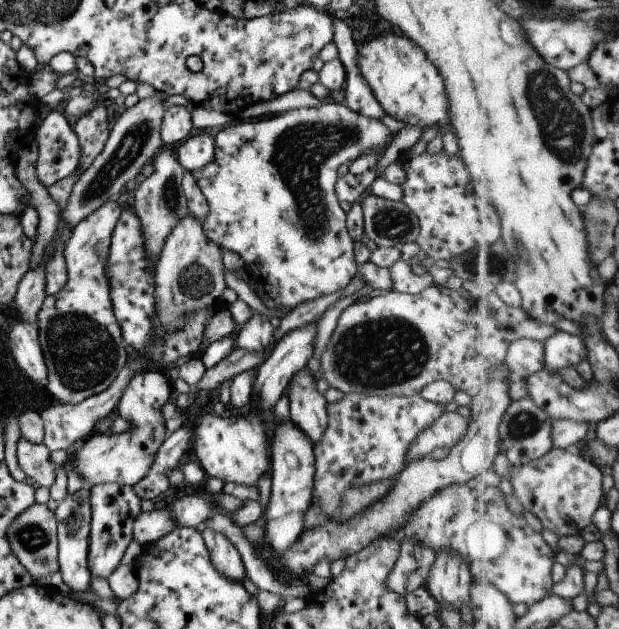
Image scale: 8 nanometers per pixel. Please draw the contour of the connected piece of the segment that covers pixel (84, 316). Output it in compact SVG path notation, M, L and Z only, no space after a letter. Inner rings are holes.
M110 201L74 227L64 247L68 280L56 294L46 296L37 316L38 342L42 347L49 380L44 390L61 404L77 405L104 392L117 379L128 360L127 346L113 313L111 288L106 276L112 233L122 212L117 202Z

